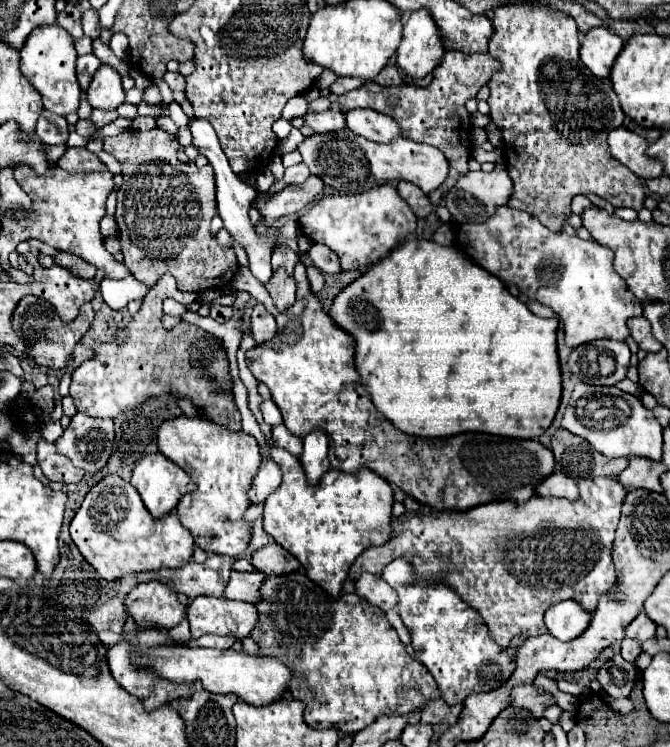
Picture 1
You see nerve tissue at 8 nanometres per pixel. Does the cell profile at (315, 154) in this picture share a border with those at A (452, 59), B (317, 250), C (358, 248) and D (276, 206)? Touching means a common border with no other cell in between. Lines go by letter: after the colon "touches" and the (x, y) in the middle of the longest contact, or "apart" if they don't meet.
A: touches (440, 151)
B: apart
C: touches (356, 193)
D: touches (319, 177)

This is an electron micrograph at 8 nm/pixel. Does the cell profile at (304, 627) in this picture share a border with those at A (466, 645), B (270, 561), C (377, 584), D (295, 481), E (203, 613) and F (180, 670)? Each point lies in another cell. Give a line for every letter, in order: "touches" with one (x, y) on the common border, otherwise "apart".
A: touches (430, 673)
B: touches (282, 573)
C: touches (370, 603)
D: touches (319, 585)
E: touches (256, 618)
F: touches (282, 663)

